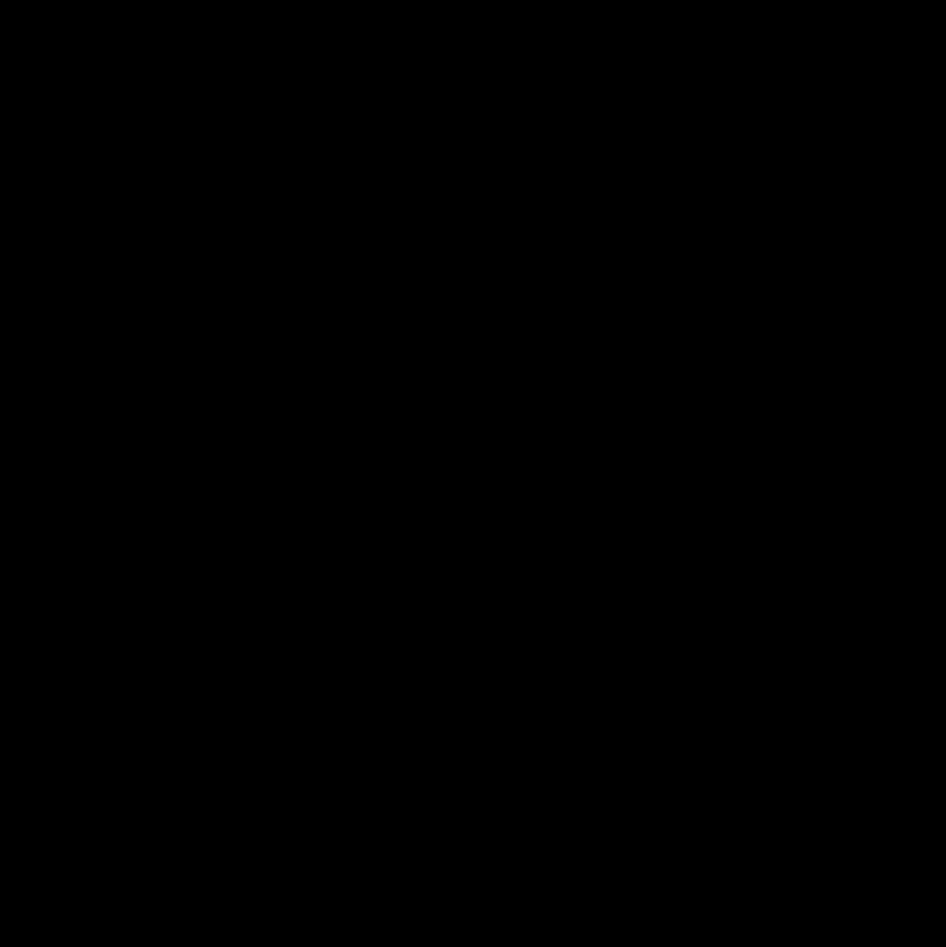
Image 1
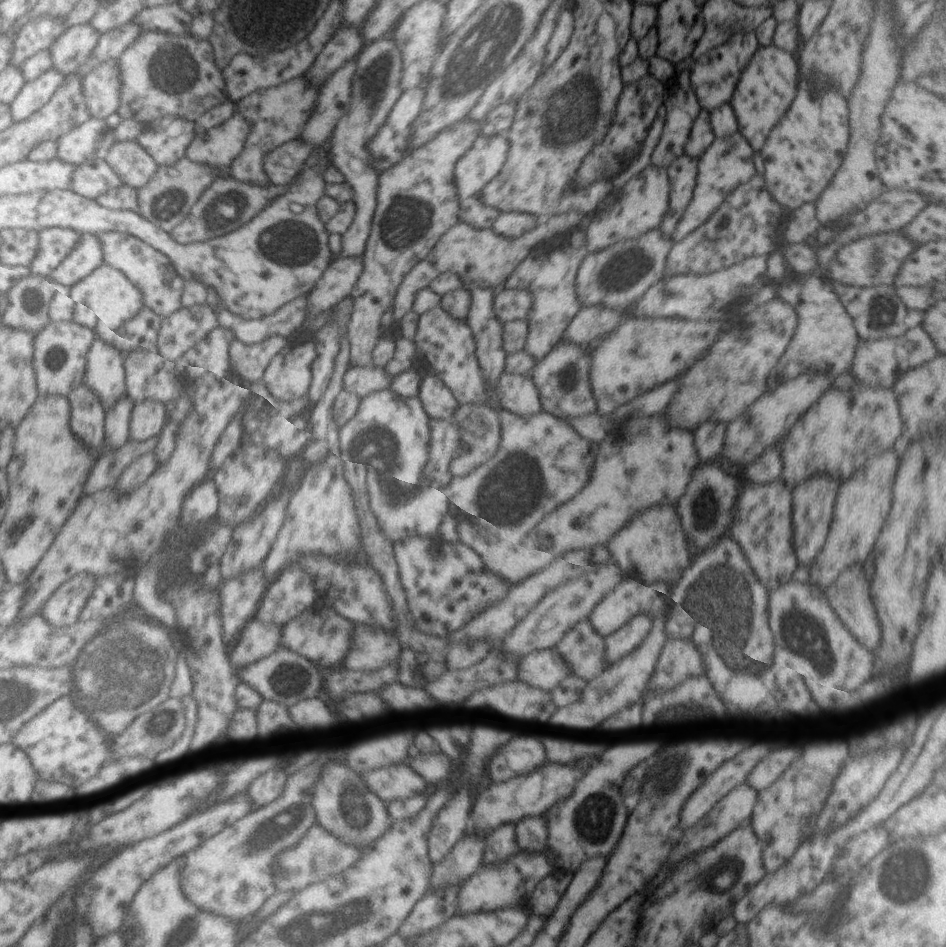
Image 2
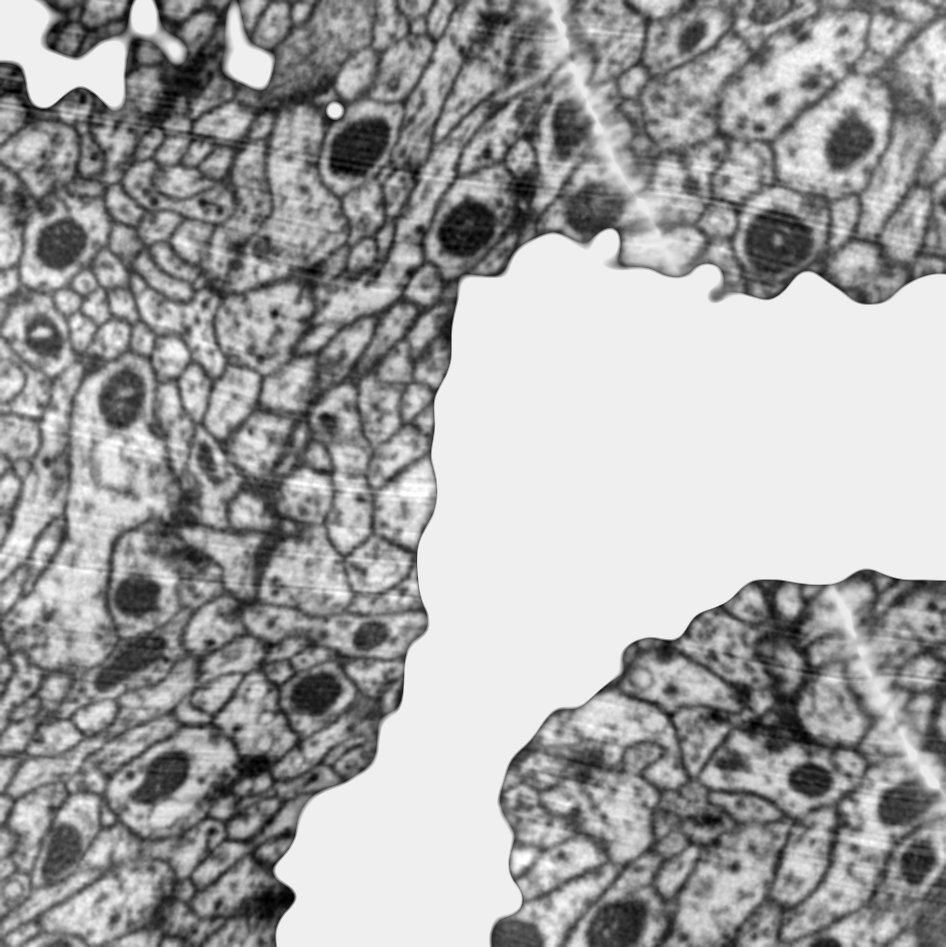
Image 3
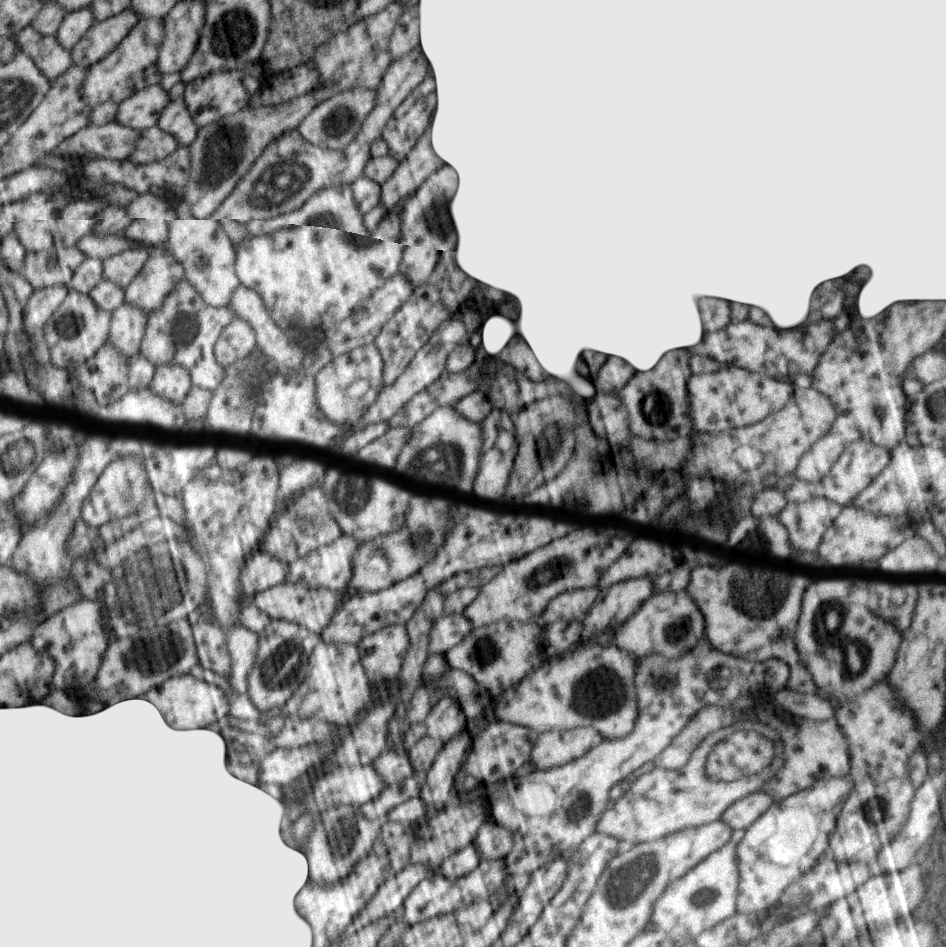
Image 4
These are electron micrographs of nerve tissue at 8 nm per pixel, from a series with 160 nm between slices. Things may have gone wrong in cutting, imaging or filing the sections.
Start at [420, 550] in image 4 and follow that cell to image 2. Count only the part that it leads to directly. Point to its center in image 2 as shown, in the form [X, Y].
[373, 645]

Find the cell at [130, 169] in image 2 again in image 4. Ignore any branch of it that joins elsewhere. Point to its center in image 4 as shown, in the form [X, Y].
[175, 120]

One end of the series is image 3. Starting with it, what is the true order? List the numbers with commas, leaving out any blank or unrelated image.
3, 4, 2

